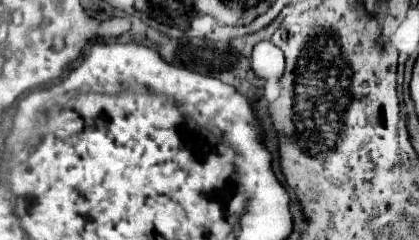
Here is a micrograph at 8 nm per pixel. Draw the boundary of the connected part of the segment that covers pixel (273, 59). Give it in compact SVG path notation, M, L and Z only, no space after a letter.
M262 41L254 47L250 67L260 79L280 79L284 75L284 53L270 41Z

